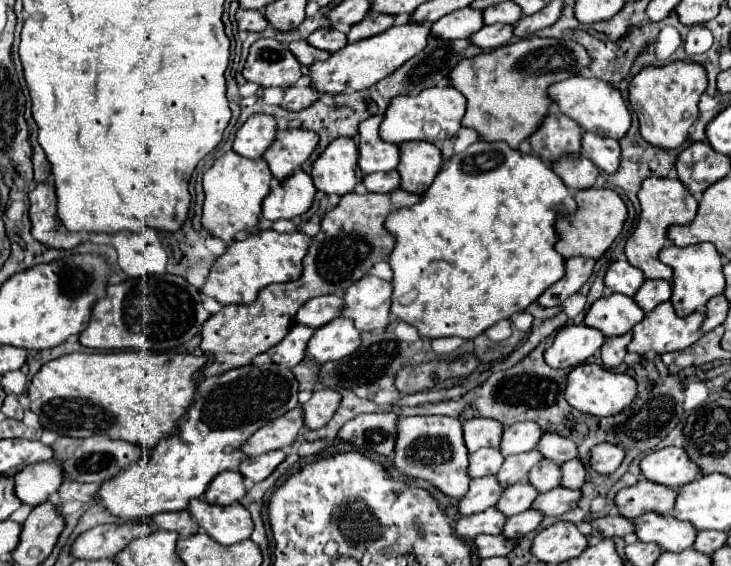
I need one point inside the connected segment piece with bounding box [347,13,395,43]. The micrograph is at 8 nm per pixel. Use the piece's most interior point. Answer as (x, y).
(374, 23)

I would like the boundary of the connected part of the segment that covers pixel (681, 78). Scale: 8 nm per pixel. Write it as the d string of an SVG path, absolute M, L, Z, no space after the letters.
M671 61L663 67L643 67L629 85L629 105L637 113L641 135L655 147L675 149L687 139L689 127L695 123L699 111L697 103L701 93L707 89L707 71L699 63Z

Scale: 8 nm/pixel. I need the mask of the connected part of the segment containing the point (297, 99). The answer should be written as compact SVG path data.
M307 85L307 87L287 87L285 89L285 99L281 101L281 107L289 109L289 111L301 111L307 109L307 105L313 105L323 93L317 93L315 87Z

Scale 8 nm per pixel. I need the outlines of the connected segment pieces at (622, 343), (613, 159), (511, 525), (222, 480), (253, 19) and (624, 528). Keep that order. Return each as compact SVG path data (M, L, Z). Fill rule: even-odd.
M631 333L605 339L605 343L601 347L601 359L603 359L605 367L619 367L623 363L623 357L627 353L625 347L627 347L629 341L631 341Z
M583 133L581 153L593 161L605 173L615 173L619 167L619 143L607 137L595 137L595 133Z
M529 509L525 513L519 513L515 517L509 517L507 523L505 523L505 529L503 529L503 535L505 537L511 537L511 539L519 539L531 531L535 531L539 527L539 523L543 521L543 513L535 511L535 509Z
M227 471L227 473L219 473L219 477L211 481L207 493L203 495L203 501L217 505L231 505L237 503L243 495L245 495L243 477L235 471Z
M239 9L237 15L237 27L239 31L263 31L269 23L265 19L265 15L261 11L247 11L247 9Z
M607 515L607 517L601 517L601 519L595 519L593 521L593 527L597 527L605 537L625 537L625 535L629 535L629 533L633 533L635 531L635 525L633 525L633 521L631 519L623 519L621 515L617 515L617 517L611 517L611 515Z

